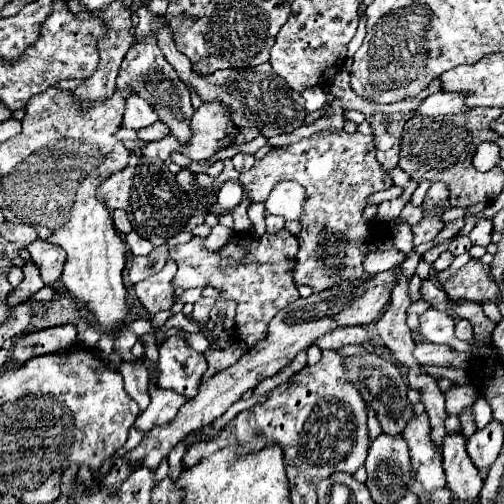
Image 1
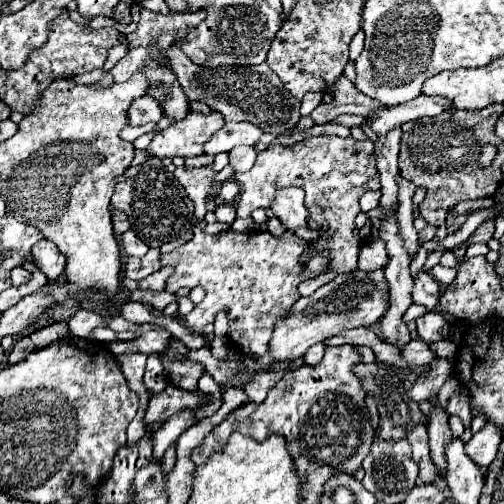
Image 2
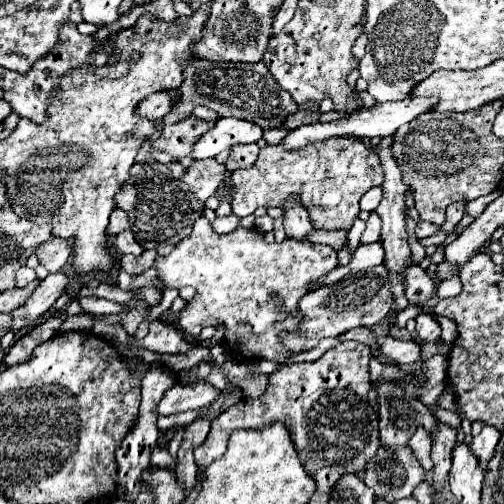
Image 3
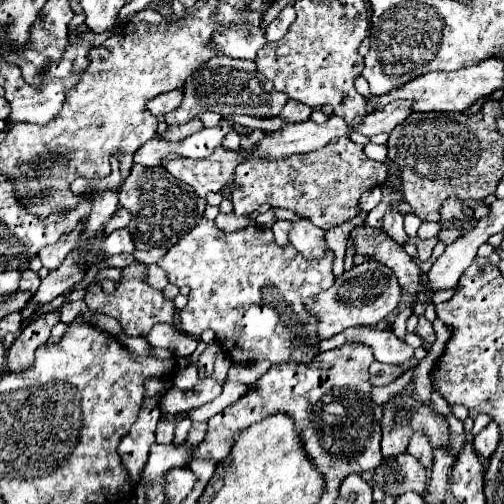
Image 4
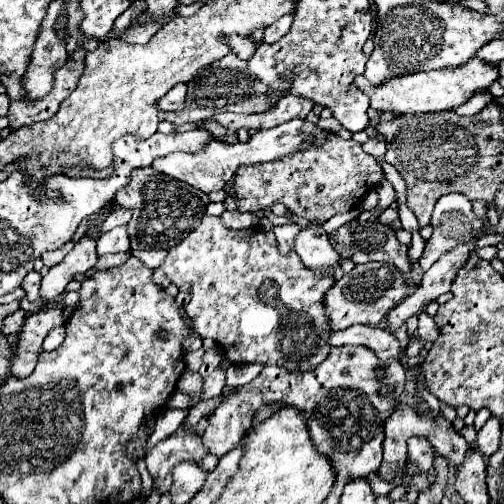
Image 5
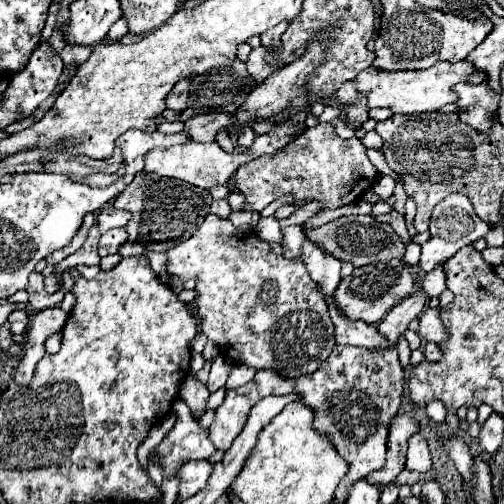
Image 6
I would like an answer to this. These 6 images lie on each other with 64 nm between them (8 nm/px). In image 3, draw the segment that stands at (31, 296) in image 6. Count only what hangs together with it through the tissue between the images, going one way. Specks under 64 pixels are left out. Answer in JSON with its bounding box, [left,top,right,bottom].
[16,266,36,286]

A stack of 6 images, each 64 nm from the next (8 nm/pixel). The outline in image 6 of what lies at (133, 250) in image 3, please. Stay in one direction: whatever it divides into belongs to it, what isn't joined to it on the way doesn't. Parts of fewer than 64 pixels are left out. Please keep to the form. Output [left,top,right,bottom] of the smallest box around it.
[98,228,128,258]

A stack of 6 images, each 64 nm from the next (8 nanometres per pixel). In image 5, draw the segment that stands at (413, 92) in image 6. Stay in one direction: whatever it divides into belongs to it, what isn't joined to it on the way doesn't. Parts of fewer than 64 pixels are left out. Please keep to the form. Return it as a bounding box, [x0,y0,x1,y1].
[354,58,500,114]

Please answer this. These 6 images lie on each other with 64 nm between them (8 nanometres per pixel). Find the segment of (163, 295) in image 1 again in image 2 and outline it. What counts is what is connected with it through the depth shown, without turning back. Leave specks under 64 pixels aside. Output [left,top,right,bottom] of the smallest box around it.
[138,268,172,292]

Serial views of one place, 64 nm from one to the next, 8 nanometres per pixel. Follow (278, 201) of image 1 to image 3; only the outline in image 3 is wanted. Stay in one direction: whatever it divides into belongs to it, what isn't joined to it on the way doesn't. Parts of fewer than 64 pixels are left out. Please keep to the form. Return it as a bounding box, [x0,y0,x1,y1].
[280,196,312,240]

